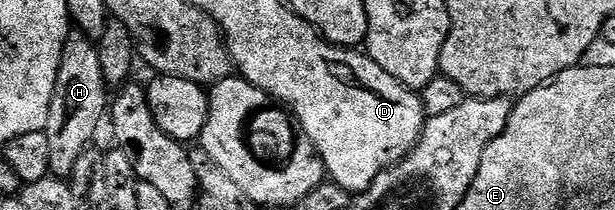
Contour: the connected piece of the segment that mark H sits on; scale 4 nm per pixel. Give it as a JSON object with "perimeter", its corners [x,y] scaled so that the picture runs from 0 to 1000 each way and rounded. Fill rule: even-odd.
{"perimeter":[[[133,162],[111,167],[102,210],[93,390],[86,410],[86,467],[80,486],[80,562],[73,614],[80,657],[76,814],[81,833],[91,848],[115,843],[125,752],[135,733],[137,710],[150,700],[148,662],[156,624],[156,586],[176,533],[177,405],[164,352],[159,224]]]}

